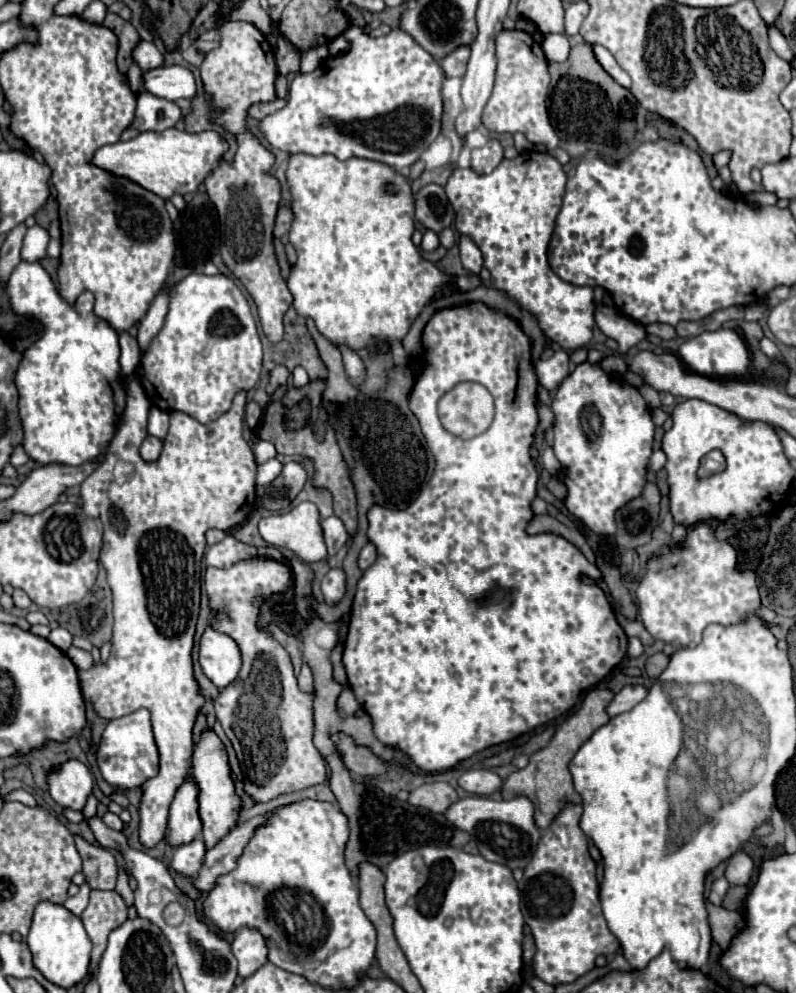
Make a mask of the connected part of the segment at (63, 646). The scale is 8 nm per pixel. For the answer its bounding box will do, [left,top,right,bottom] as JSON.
[49,627,71,651]

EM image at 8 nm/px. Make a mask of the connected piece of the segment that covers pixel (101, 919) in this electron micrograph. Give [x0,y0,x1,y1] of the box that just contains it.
[81,891,127,969]

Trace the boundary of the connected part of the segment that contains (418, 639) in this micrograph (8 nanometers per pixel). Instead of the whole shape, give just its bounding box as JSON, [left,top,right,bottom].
[343,303,627,773]

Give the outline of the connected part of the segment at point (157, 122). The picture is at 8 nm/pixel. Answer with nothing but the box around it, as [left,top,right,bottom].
[133,93,181,131]

